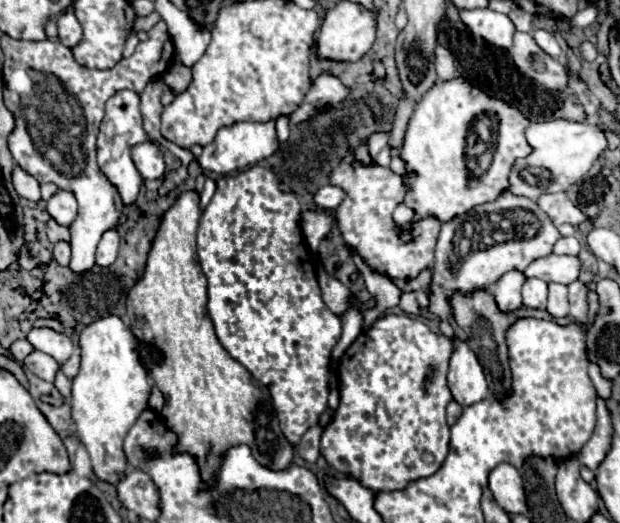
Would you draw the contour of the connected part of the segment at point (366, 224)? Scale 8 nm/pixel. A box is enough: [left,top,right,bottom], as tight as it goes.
[330,152,442,278]

